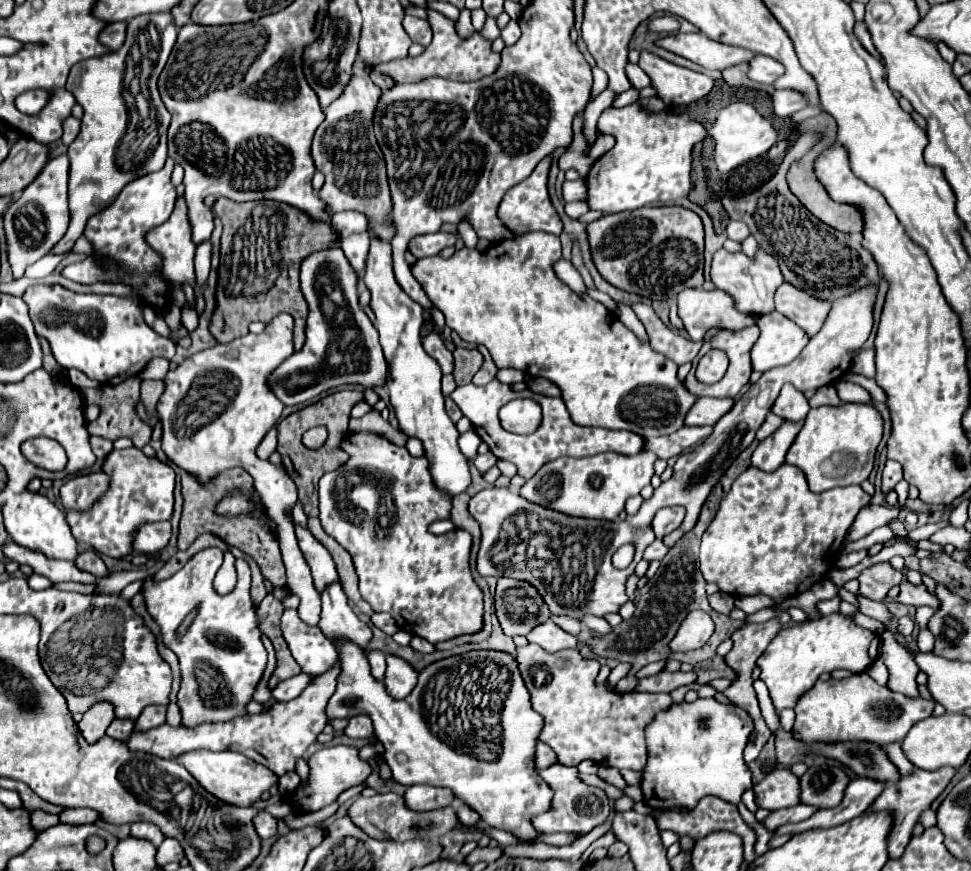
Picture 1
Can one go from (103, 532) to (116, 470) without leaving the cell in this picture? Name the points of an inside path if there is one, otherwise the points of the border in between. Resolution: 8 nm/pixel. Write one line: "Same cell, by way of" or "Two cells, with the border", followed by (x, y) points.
Same cell, by way of (107, 523)

